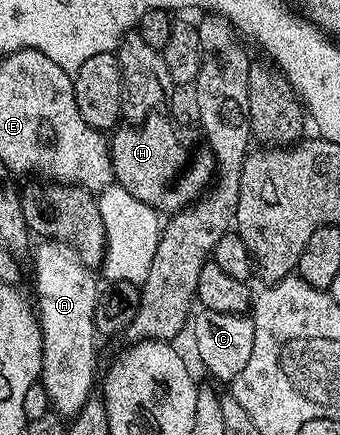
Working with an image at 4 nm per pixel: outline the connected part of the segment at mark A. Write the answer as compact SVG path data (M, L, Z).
M67 247L56 248L60 249L40 249L36 253L36 301L34 297L34 305L38 310L40 334L44 344L39 384L46 387L49 406L61 417L71 419L82 411L85 403L88 402L88 398L93 396L92 384L95 381L97 384L98 381L98 373L96 377L97 274L86 268L71 249Z

